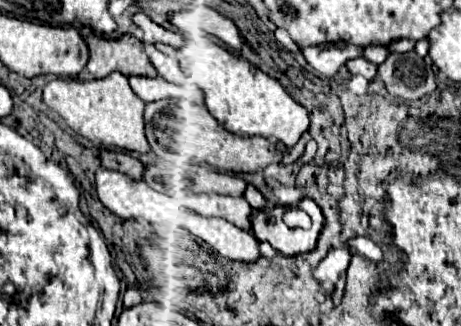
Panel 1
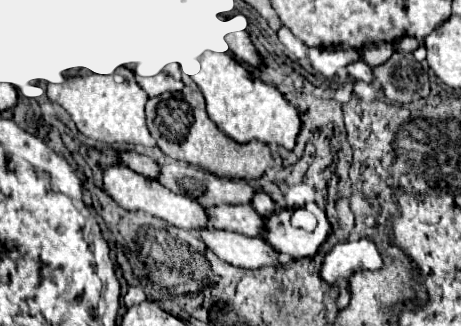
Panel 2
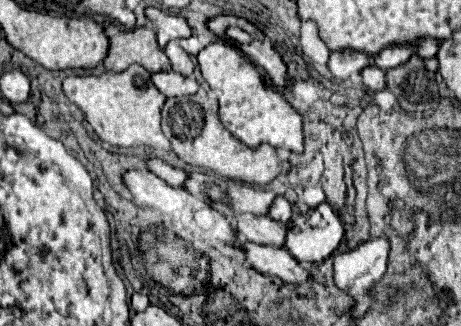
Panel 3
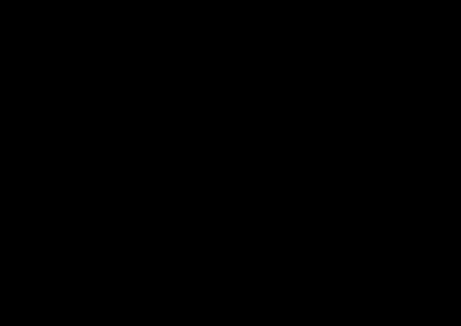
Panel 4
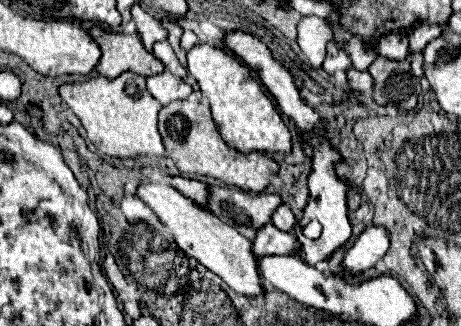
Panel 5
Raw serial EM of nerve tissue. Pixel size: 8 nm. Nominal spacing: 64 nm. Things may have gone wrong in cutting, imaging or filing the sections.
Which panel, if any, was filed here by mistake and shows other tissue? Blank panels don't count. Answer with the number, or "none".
none

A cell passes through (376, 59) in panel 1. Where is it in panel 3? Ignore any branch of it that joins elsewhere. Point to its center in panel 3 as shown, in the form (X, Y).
(396, 54)

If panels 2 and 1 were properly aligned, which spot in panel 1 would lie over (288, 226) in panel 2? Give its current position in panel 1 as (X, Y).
(289, 221)

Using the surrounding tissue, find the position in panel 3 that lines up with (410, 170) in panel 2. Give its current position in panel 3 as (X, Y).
(419, 181)

